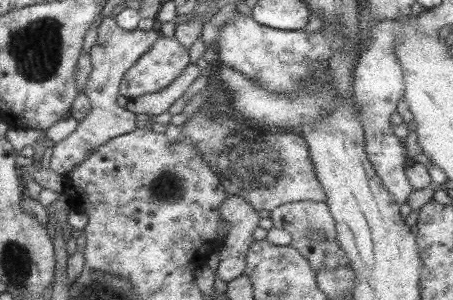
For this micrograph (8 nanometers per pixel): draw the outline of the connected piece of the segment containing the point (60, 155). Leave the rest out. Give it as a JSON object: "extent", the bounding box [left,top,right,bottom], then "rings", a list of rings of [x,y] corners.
{"extent":[49,16,158,179],"rings":[[[106,16],[97,27],[95,46],[89,52],[92,60],[92,72],[87,77],[84,95],[90,104],[90,109],[78,124],[74,131],[68,134],[63,140],[56,142],[52,147],[49,158],[49,168],[54,173],[65,179],[76,164],[80,164],[90,152],[102,146],[104,142],[118,137],[119,135],[130,133],[136,126],[134,114],[116,104],[118,97],[119,81],[122,81],[124,73],[154,44],[158,38],[158,33],[154,30],[134,30],[124,31],[118,27],[112,16]]]}

